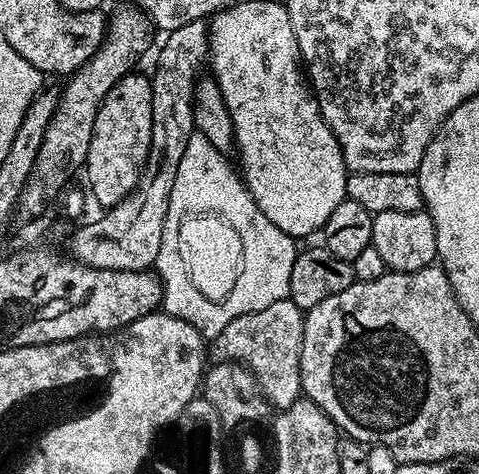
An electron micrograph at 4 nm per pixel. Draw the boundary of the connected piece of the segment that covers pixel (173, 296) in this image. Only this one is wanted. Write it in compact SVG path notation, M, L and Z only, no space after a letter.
M198 134L191 135L189 146L185 146L185 158L181 158L181 166L177 166L177 178L171 191L172 201L179 202L198 192L219 192L227 184L226 215L229 217L229 226L237 230L243 239L243 264L223 300L210 300L201 294L201 290L193 286L186 274L162 277L162 311L168 312L173 318L181 318L181 322L189 322L189 326L193 326L204 338L219 336L235 318L265 310L273 306L273 302L288 299L289 274L293 274L293 262L297 255L296 237L285 234L281 226L273 226L273 222L261 214L261 206L257 206L253 194L249 194L242 175L238 171L231 172L227 160L228 157L219 152L213 142Z

